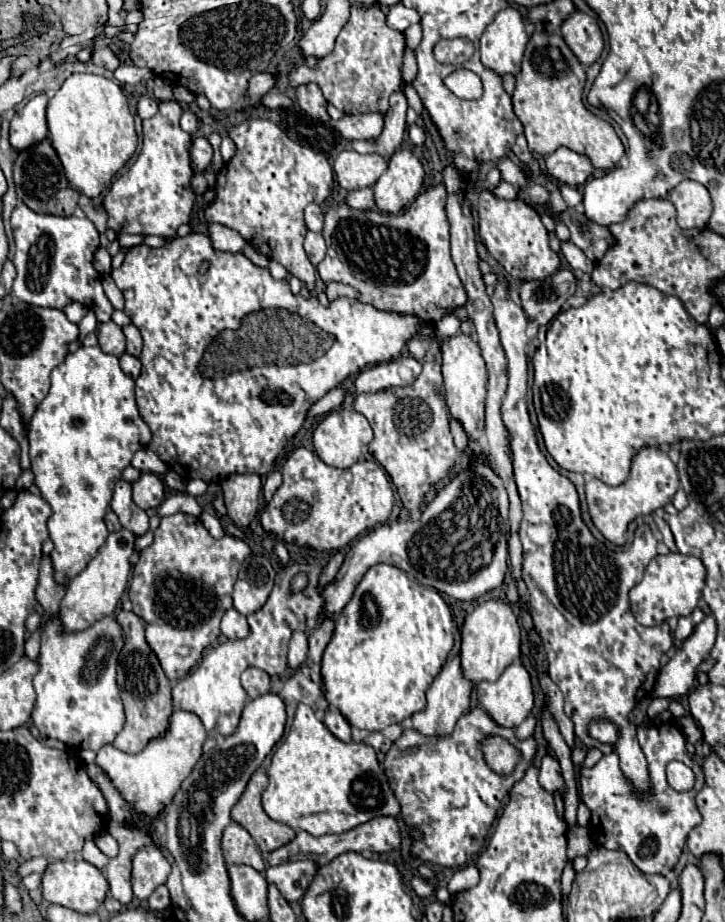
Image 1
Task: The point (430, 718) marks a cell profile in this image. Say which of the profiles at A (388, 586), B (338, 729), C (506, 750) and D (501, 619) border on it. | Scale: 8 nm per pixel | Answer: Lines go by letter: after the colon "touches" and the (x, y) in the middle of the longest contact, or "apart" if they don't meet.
A: touches (428, 689)
B: apart
C: apart
D: touches (463, 674)

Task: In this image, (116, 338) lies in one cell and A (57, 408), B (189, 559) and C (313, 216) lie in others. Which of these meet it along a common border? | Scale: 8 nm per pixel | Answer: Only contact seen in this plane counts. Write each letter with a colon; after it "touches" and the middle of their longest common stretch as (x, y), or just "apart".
A: touches (107, 352)
B: apart
C: apart

